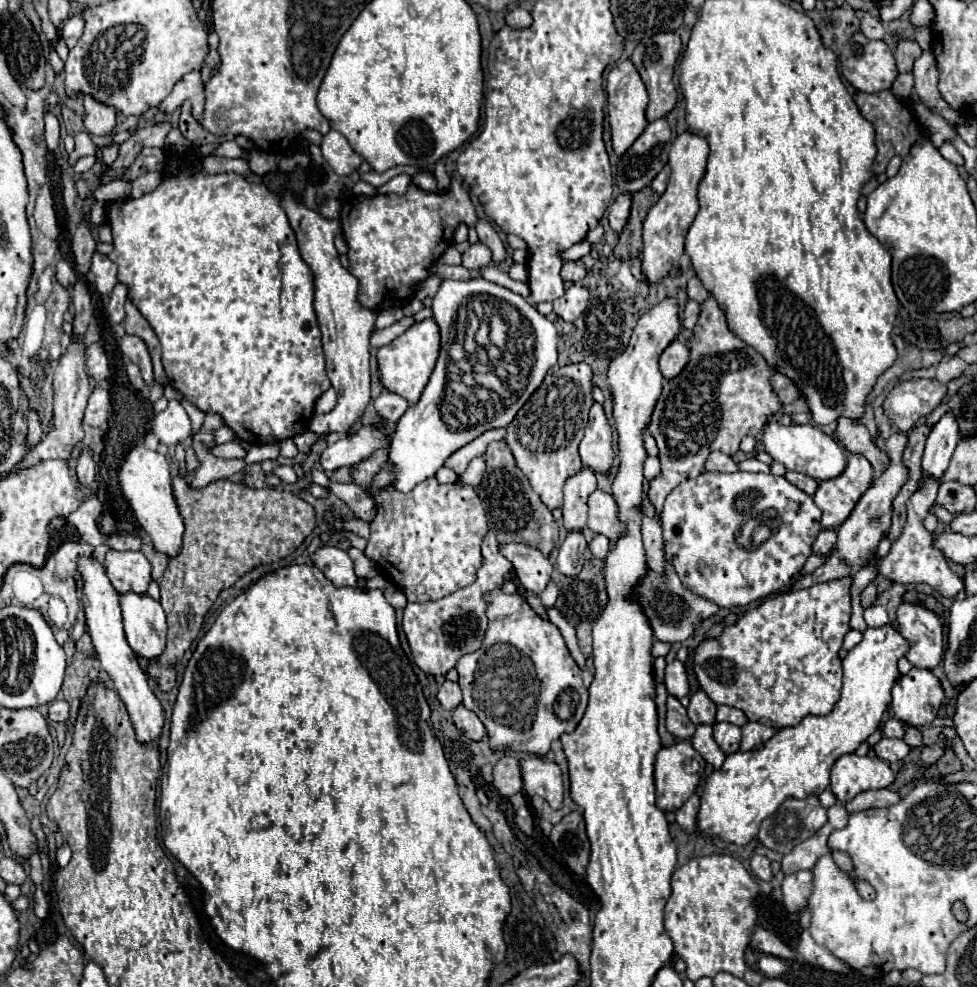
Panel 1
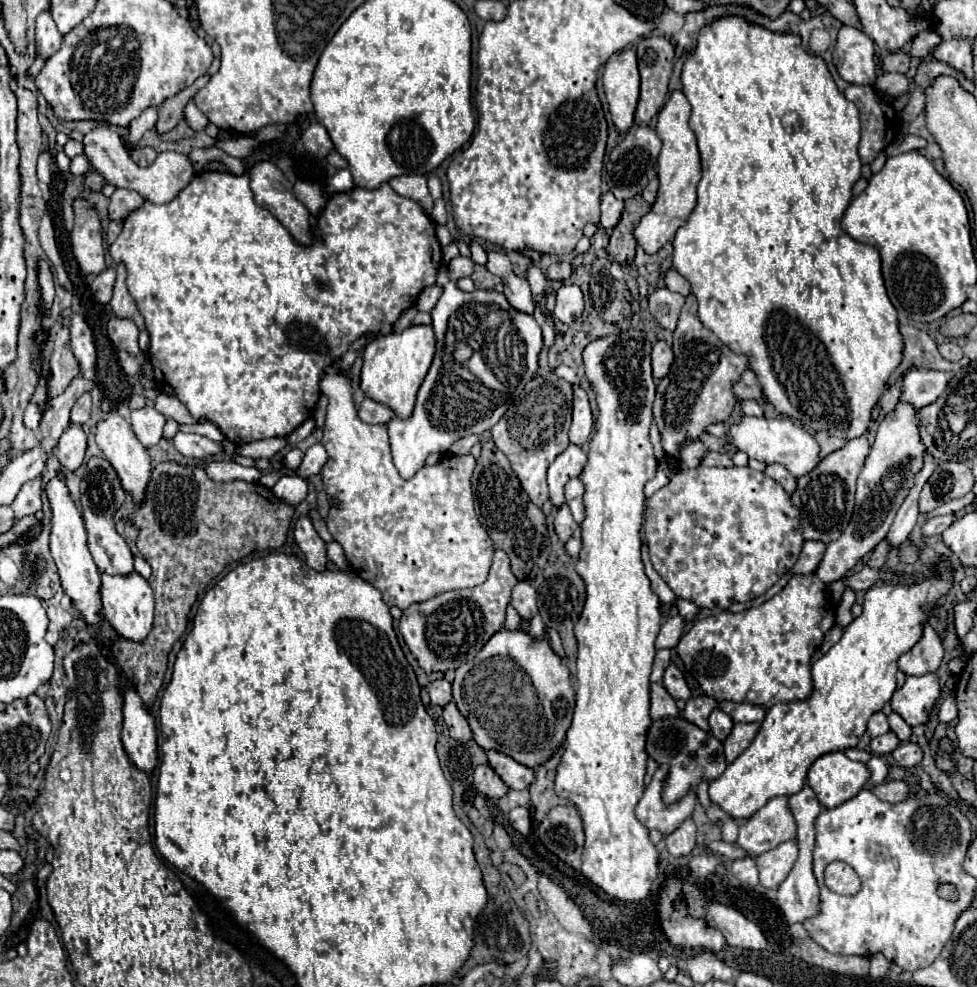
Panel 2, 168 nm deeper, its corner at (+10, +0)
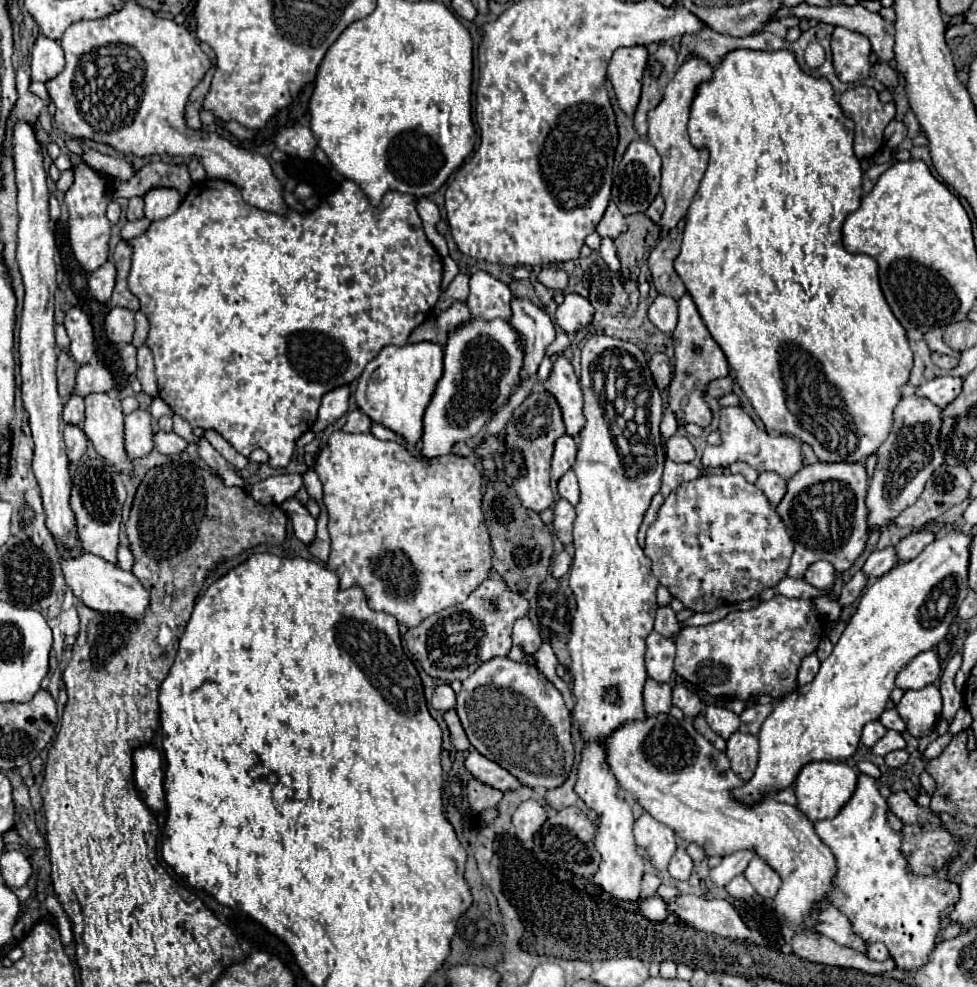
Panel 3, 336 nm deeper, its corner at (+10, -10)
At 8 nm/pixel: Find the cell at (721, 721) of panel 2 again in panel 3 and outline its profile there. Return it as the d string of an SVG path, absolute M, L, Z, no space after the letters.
M707 706L705 710L705 718L711 726L711 730L715 730L719 736L723 736L725 740L739 730L739 716L727 708L721 706Z

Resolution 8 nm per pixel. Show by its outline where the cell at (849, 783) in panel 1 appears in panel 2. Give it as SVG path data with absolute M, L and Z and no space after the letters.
M831 752L811 764L807 784L825 808L835 808L861 792L869 778L871 772L863 762L849 760L843 752Z

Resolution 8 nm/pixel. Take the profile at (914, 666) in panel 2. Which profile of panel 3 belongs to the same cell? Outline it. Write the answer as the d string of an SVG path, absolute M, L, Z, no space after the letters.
M935 650L921 652L915 656L897 676L897 688L901 690L921 690L935 684L941 676L941 664Z

